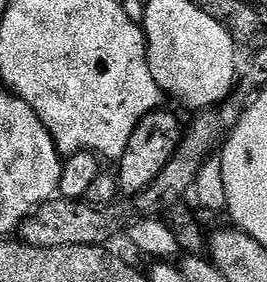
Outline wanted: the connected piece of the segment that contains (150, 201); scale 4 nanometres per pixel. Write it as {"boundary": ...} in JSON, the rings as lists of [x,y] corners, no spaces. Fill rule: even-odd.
{"boundary":[[[228,98],[215,107],[204,109],[197,115],[192,125],[187,125],[186,131],[181,135],[180,144],[174,150],[170,162],[150,182],[146,190],[137,192],[134,197],[136,208],[132,202],[117,202],[107,206],[97,206],[79,200],[65,200],[53,198],[41,204],[31,216],[25,218],[24,223],[18,229],[21,241],[35,248],[53,248],[54,246],[104,246],[109,243],[111,236],[120,232],[120,227],[135,221],[137,217],[163,217],[165,211],[185,199],[184,195],[191,193],[196,186],[198,170],[206,161],[217,155],[218,149],[223,145],[225,139],[236,128],[236,123],[242,115],[242,104]]]}

